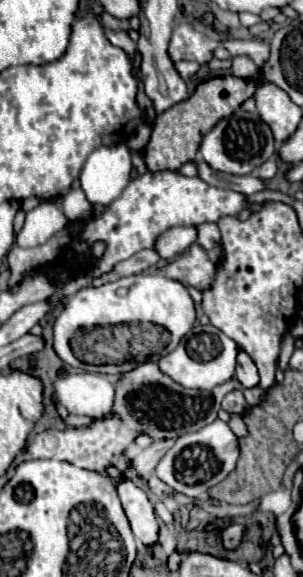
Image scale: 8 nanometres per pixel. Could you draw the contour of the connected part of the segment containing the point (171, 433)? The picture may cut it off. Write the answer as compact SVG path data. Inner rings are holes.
M143 363L135 371L121 375L121 379L117 381L111 419L95 421L89 427L77 429L47 429L33 437L33 443L27 445L25 453L27 459L61 459L91 471L105 471L105 467L109 465L119 465L125 447L133 443L135 435L139 433L147 433L153 439L175 439L185 433L197 431L207 423L213 423L221 409L221 399L231 389L233 383L225 383L223 387L215 387L211 391L185 389L169 375L161 373L157 363Z

